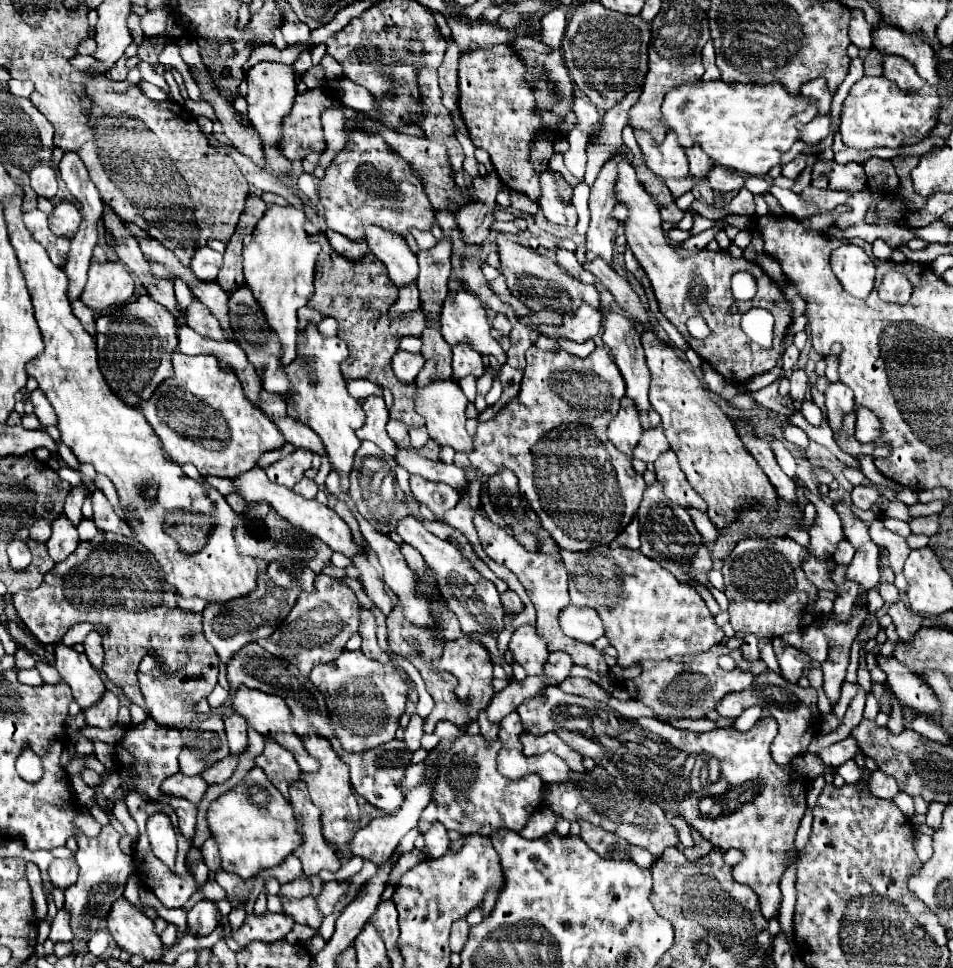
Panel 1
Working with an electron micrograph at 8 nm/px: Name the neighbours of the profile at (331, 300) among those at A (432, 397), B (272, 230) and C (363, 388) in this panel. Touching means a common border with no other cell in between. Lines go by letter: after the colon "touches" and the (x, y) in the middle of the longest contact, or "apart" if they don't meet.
A: touches (415, 407)
B: touches (314, 268)
C: touches (365, 379)

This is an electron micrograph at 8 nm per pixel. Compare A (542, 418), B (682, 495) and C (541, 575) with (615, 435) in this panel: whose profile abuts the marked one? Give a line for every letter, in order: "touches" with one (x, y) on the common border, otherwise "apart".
A: touches (612, 441)
B: apart
C: apart

